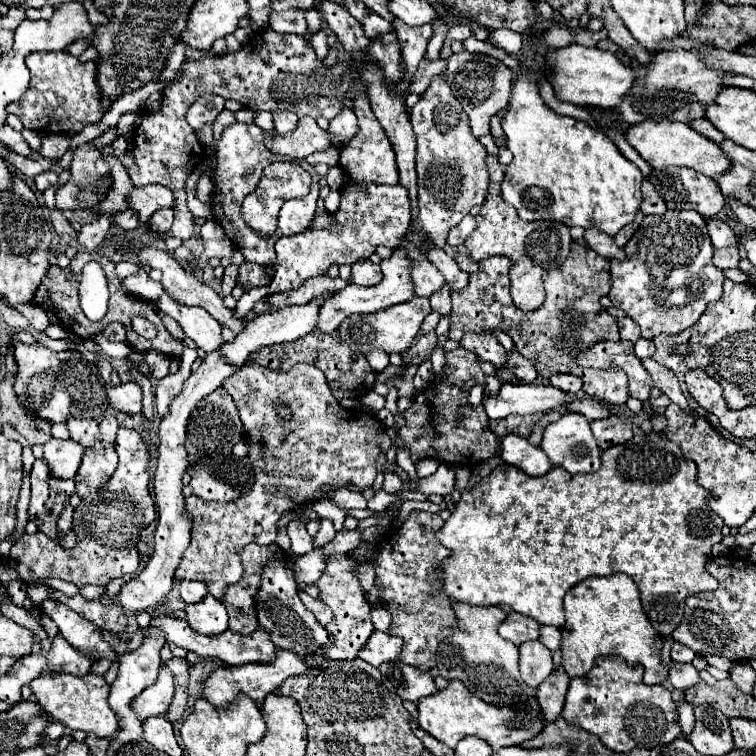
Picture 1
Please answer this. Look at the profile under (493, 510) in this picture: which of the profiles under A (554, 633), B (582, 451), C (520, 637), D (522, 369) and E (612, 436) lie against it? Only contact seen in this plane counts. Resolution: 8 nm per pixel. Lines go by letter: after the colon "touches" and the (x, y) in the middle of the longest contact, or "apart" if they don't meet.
A: touches (551, 625)
B: touches (582, 472)
C: touches (528, 616)
D: apart
E: touches (619, 444)

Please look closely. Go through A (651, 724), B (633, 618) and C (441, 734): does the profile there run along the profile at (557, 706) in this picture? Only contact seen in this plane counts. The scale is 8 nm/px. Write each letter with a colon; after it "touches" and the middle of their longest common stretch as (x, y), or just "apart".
A: touches (565, 697)
B: touches (566, 673)
C: touches (540, 711)

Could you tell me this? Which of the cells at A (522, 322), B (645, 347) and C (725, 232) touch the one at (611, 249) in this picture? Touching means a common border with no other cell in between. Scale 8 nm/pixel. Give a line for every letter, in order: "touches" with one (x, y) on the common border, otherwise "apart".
A: touches (598, 253)
B: apart
C: apart

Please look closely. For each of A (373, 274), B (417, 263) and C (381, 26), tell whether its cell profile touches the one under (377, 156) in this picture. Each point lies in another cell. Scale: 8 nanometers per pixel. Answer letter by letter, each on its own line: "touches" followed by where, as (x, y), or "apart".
A: apart
B: apart
C: apart

